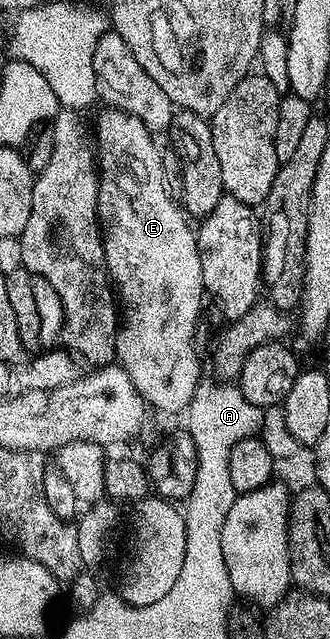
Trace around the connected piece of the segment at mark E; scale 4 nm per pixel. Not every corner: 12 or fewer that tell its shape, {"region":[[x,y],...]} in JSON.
{"region":[[139,118],[95,124],[113,351],[146,405],[203,376],[197,238]]}

